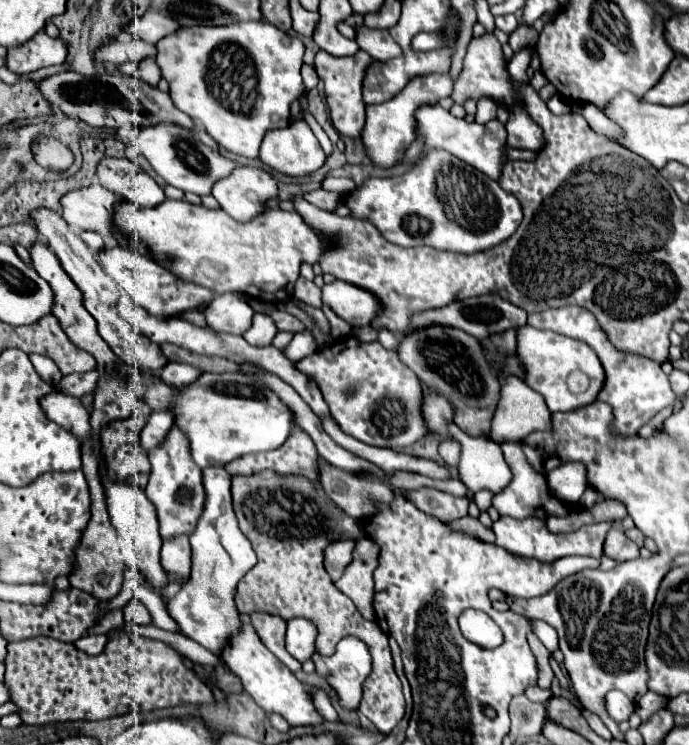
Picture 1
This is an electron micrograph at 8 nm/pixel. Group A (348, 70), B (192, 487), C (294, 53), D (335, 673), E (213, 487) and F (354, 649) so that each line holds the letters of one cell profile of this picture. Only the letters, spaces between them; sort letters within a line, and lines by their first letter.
A
B
C
D F
E

